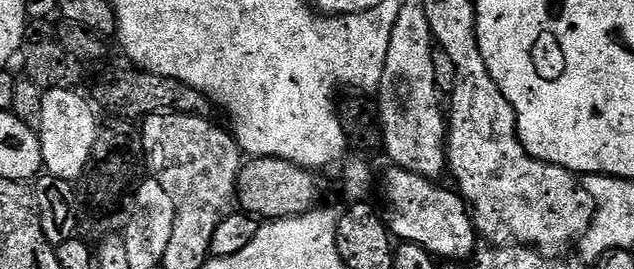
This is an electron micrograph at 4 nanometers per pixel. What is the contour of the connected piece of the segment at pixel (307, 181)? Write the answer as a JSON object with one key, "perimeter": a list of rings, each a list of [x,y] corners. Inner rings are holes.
{"perimeter":[[[251,158],[244,161],[239,179],[237,180],[237,206],[244,214],[250,214],[253,218],[260,220],[274,220],[277,218],[294,218],[297,214],[308,214],[310,210],[316,209],[319,202],[319,182],[314,173],[306,170],[304,166],[293,164],[289,160],[280,158]]]}

